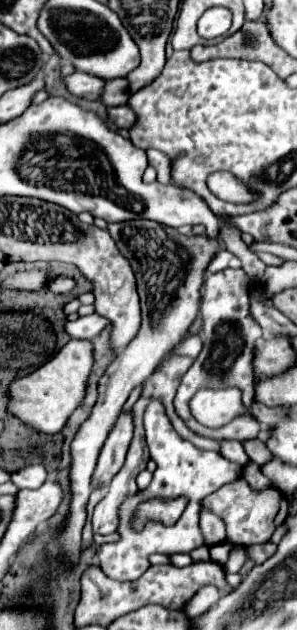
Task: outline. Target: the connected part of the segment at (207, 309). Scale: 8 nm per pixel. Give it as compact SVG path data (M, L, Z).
M226 268L222 272L210 274L206 278L204 284L204 296L202 296L202 306L200 306L200 316L204 316L204 326L202 326L202 340L204 340L204 348L198 354L198 358L194 360L192 368L184 374L182 384L178 388L178 394L174 398L174 408L176 414L184 420L184 424L204 436L204 438L212 438L212 440L238 440L238 442L246 442L250 438L256 438L260 432L260 426L256 420L252 420L250 416L240 416L238 420L230 422L224 428L206 428L202 424L198 424L198 420L192 416L190 412L190 400L192 396L202 390L202 388L238 388L242 392L242 404L246 408L250 408L252 404L252 396L254 396L254 376L252 376L252 352L254 352L254 344L256 340L262 336L260 326L252 320L250 312L248 312L248 284L250 278L246 276L246 272L242 268L232 270Z

